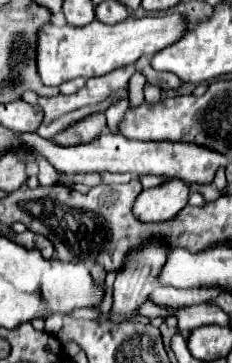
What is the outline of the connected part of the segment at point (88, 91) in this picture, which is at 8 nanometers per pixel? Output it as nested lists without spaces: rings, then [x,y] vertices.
[[[142,56],[136,64],[116,68],[114,72],[104,74],[104,76],[88,78],[88,80],[86,80],[86,86],[80,88],[78,92],[70,94],[70,96],[58,94],[58,96],[52,96],[52,98],[44,98],[44,96],[40,98],[40,96],[34,94],[32,90],[26,90],[26,94],[22,94],[22,100],[28,102],[28,104],[42,106],[42,110],[44,110],[44,128],[40,128],[38,134],[40,134],[42,138],[54,138],[60,130],[64,130],[66,126],[78,122],[82,116],[86,116],[86,114],[90,114],[90,112],[104,112],[110,102],[116,102],[118,98],[128,96],[128,80],[130,80],[130,76],[132,76],[136,70],[140,70],[142,74],[146,74],[148,82],[152,82],[152,84],[156,82],[156,84],[160,84],[160,86],[174,86],[174,88],[178,88],[178,86],[182,84],[174,74],[162,74],[162,72],[156,74],[156,70],[150,66],[150,58],[148,58],[148,56]]]

